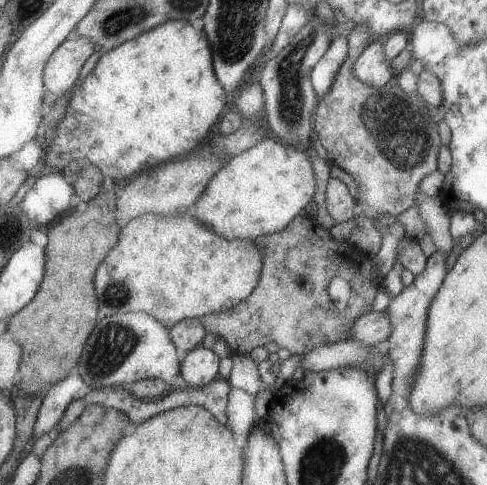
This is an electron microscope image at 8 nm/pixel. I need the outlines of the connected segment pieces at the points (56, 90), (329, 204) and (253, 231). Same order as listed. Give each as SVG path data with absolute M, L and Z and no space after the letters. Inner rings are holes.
M69 36L51 53L43 69L43 88L46 93L60 96L76 84L81 66L95 47L83 36Z
M329 177L325 187L325 200L327 212L335 223L349 221L355 215L356 200L341 180Z
M270 136L229 157L211 176L191 213L217 236L227 240L252 240L283 230L301 212L315 192L310 153L275 142Z

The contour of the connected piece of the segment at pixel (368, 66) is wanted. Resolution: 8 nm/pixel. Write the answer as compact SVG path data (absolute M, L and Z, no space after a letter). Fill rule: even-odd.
M383 39L371 40L369 46L360 52L353 64L353 76L363 84L382 87L392 83L392 68L383 56Z

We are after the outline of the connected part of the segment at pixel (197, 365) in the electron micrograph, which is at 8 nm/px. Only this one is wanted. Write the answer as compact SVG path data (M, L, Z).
M203 346L194 347L187 352L179 364L179 374L191 387L202 387L219 375L219 357Z

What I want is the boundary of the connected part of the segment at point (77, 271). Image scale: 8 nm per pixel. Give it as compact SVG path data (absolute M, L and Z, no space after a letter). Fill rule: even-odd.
M104 180L101 192L79 206L79 211L72 211L70 216L62 218L46 233L48 241L44 246L45 270L43 280L35 296L19 312L15 312L12 318L6 322L6 334L9 335L21 347L21 362L19 362L18 377L21 381L17 384L17 390L23 391L21 398L27 400L35 396L45 396L49 386L53 382L59 382L67 376L67 372L76 366L79 355L82 354L83 342L91 334L93 326L97 322L98 302L94 289L94 274L97 266L111 247L117 242L120 226L115 222L115 202L118 198L112 181Z

